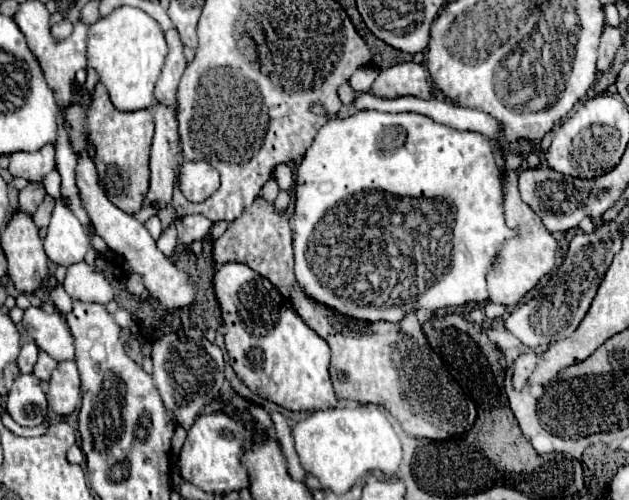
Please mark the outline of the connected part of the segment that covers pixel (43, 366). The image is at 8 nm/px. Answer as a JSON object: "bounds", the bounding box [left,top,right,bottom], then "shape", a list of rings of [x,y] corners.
{"bounds":[33,351,57,381],"shape":[[[39,351],[39,359],[35,363],[35,369],[33,369],[33,375],[43,379],[43,381],[49,381],[53,369],[57,367],[57,361],[53,357],[49,357],[45,351]]]}

